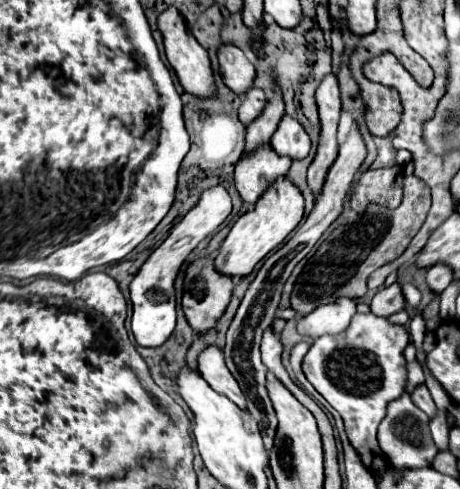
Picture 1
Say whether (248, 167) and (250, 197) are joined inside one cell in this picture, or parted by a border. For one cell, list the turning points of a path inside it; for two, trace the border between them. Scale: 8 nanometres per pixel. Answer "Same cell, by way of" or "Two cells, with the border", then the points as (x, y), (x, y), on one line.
Same cell, by way of (249, 182)

